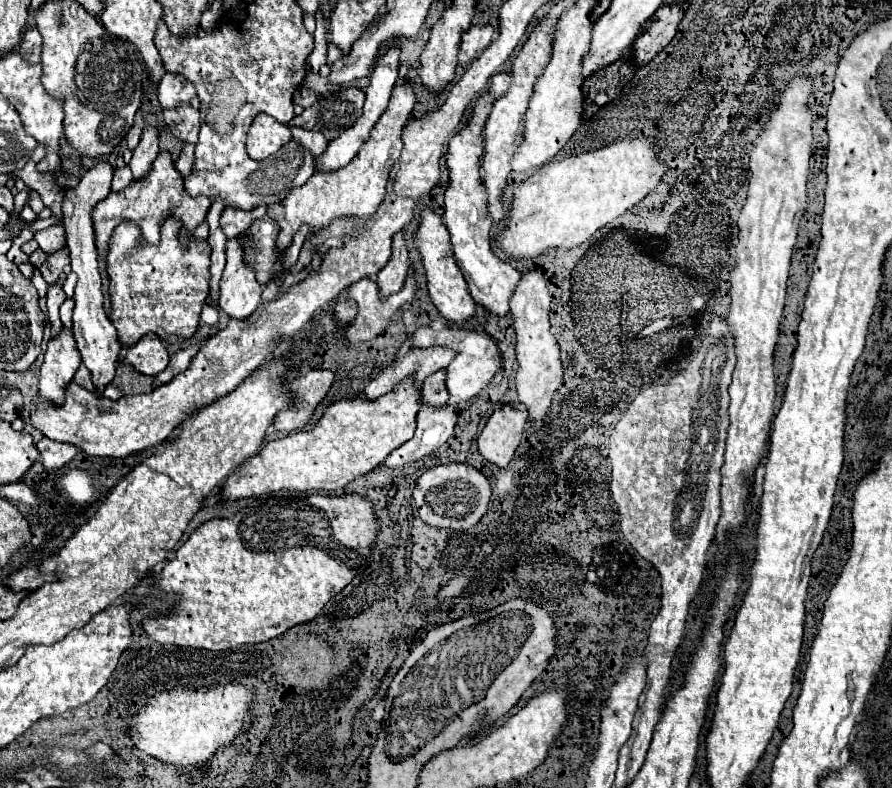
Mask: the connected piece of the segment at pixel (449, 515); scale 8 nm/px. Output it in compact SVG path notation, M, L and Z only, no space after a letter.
M466 463L438 465L438 467L430 467L426 473L418 477L412 497L424 523L432 527L464 531L474 527L486 513L490 501L490 481L478 469Z

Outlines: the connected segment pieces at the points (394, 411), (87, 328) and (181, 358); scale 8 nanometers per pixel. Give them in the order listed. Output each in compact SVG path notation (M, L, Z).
M402 381L394 393L386 393L378 401L366 401L362 397L348 397L332 403L324 417L310 431L298 431L282 439L266 443L256 457L238 467L222 487L226 501L236 501L254 495L266 495L280 489L290 491L336 491L346 483L370 473L374 467L414 435L416 413L422 407L420 387L410 381Z
M102 161L86 175L82 181L66 191L66 199L62 203L62 213L64 213L64 229L66 229L66 245L70 249L70 259L72 259L72 271L78 275L78 285L74 291L74 339L82 357L82 363L90 369L92 381L96 385L96 393L102 393L114 379L116 365L120 361L120 343L116 337L116 329L112 321L108 319L102 303L102 279L98 271L98 251L94 249L94 227L90 225L90 213L94 211L94 205L98 201L106 199L110 193L110 181L112 181L114 169L110 163Z
M202 343L190 345L190 347L186 347L184 351L178 351L176 355L172 355L172 357L170 357L168 367L166 367L162 373L158 373L158 375L154 377L154 387L160 387L160 385L168 383L168 381L170 381L174 375L182 373L182 371L184 371L184 369L190 365L190 359L196 355L196 351L200 349L200 345L202 345Z

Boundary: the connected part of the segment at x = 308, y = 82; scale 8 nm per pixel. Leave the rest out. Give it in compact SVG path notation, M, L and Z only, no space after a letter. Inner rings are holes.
M308 73L308 75L304 77L302 85L308 87L308 89L314 89L314 91L318 91L318 93L324 93L324 95L326 95L326 93L336 93L336 91L340 91L342 87L344 87L344 89L350 87L350 85L340 85L340 87L330 85L330 79L328 79L328 77L322 77L320 73Z

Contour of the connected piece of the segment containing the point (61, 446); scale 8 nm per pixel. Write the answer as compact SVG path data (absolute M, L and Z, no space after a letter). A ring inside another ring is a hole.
M42 437L36 443L36 447L40 451L40 457L42 457L42 463L46 469L62 469L78 453L78 449L74 449L74 445L50 441L48 437Z

